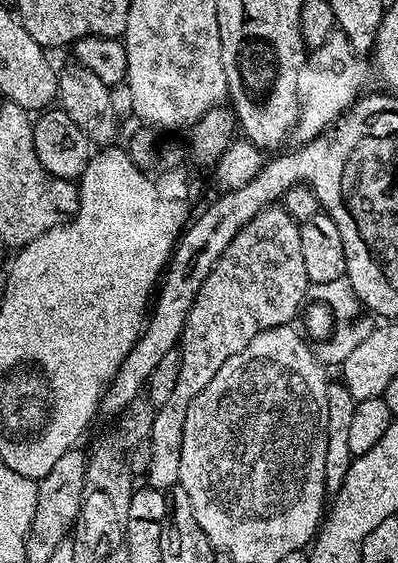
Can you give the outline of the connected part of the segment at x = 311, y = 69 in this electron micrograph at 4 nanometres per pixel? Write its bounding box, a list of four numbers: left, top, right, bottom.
[295,32,365,143]

